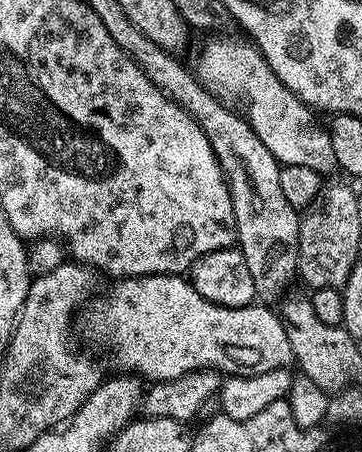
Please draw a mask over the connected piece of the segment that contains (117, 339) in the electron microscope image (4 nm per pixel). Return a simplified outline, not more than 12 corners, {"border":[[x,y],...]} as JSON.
{"border":[[181,275],[118,278],[94,341],[122,372],[258,375],[294,362],[280,314]]}

